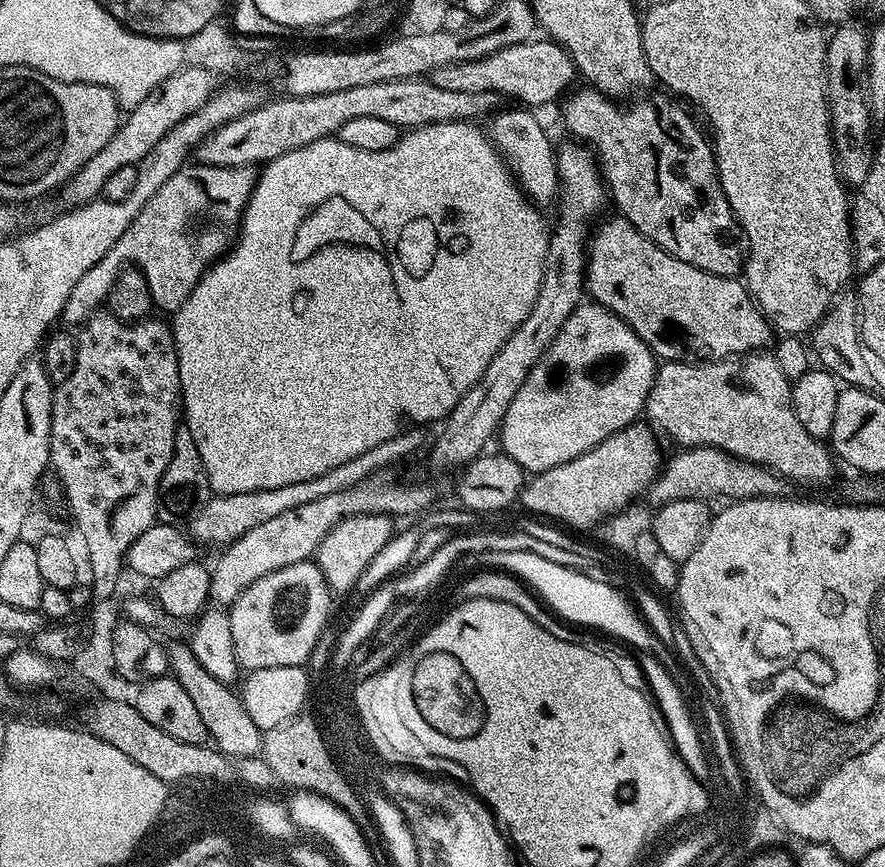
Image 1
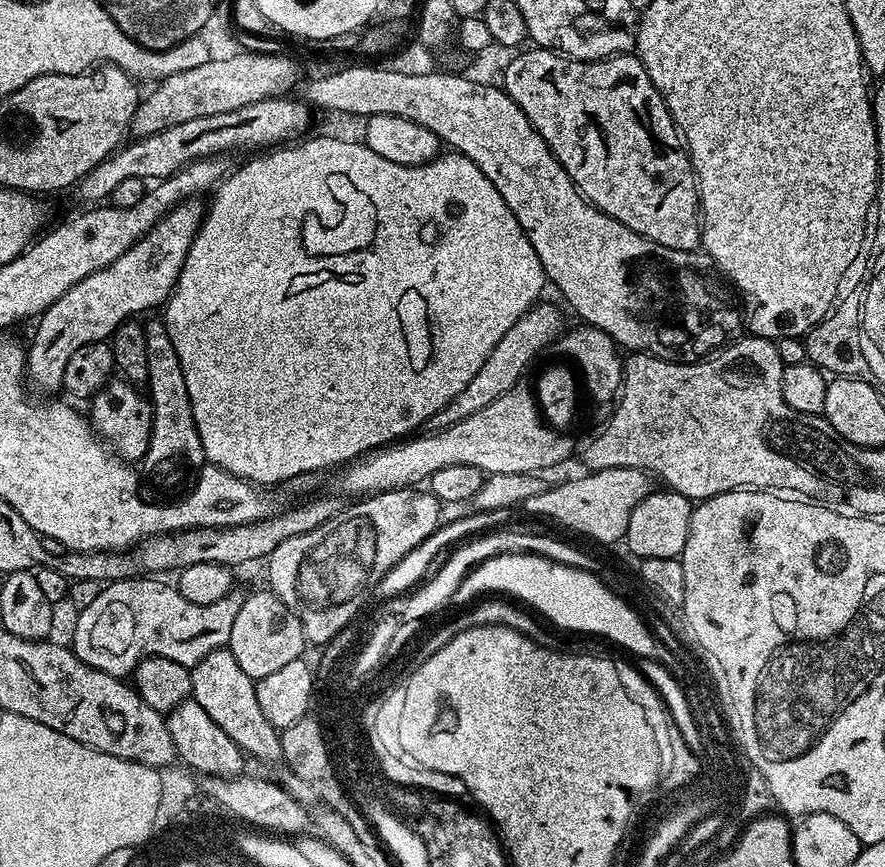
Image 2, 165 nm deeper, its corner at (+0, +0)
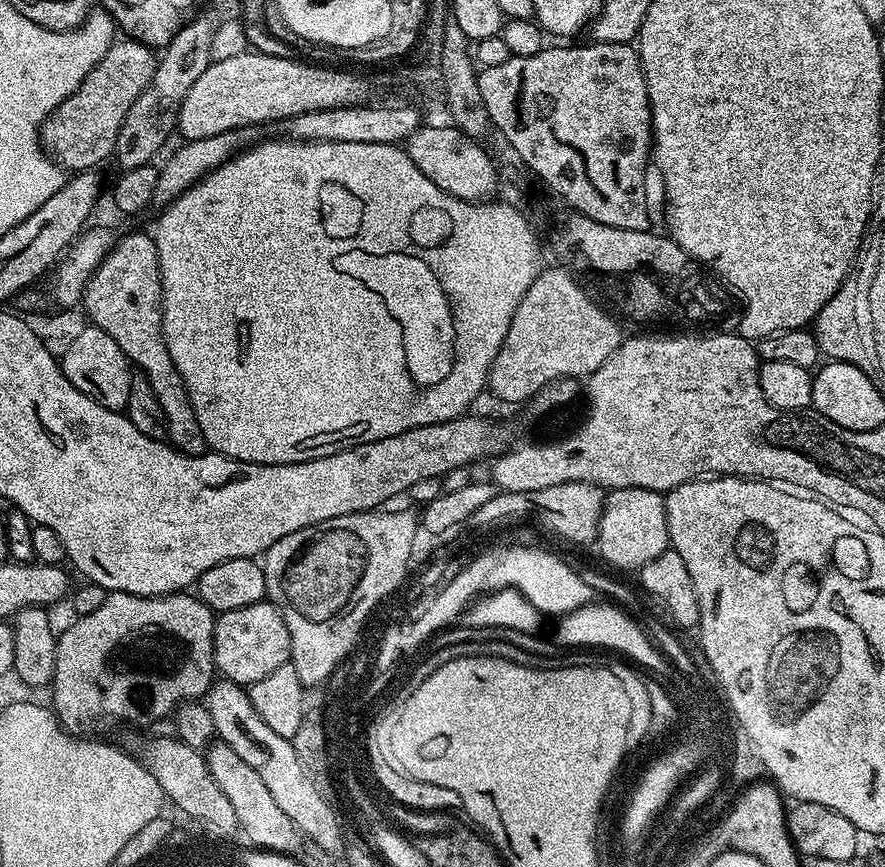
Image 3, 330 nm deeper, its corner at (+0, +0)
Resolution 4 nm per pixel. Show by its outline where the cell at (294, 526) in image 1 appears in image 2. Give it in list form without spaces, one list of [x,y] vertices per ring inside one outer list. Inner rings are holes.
[[[135,578],[105,583],[98,598],[94,598],[90,606],[79,609],[70,645],[72,653],[94,670],[128,678],[148,656],[170,658],[170,662],[178,662],[191,670],[198,662],[202,662],[202,658],[206,658],[206,654],[225,647],[230,638],[230,630],[234,630],[234,618],[238,618],[238,610],[242,610],[245,593],[233,590],[226,594],[226,598],[218,598],[218,602],[210,606],[198,606],[194,602],[186,602],[186,598],[182,598],[180,591],[171,583],[163,584],[160,580],[162,579]]]

